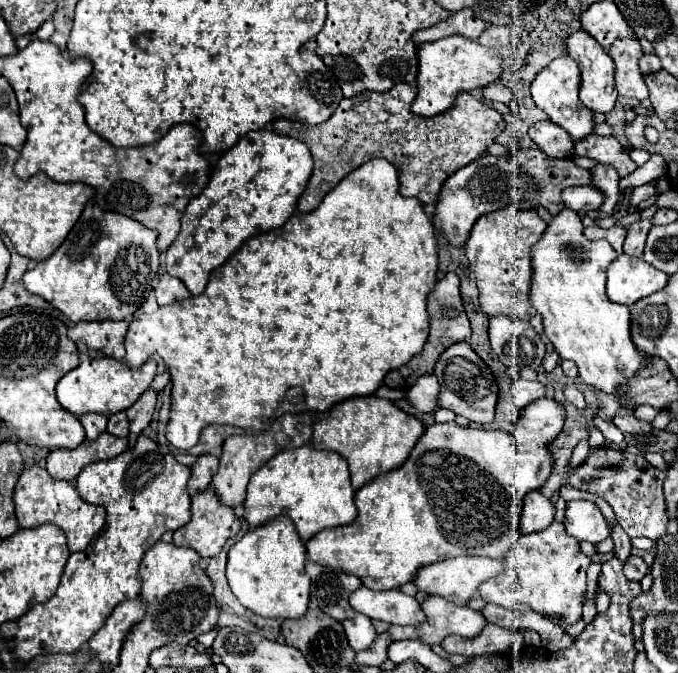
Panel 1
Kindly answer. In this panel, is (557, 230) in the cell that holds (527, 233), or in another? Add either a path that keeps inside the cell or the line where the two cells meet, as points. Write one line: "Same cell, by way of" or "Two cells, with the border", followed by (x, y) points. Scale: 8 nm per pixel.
Two cells, with the border (537, 312), (532, 303), (529, 303), (529, 289), (531, 288), (533, 278), (531, 249), (544, 235), (547, 225)

